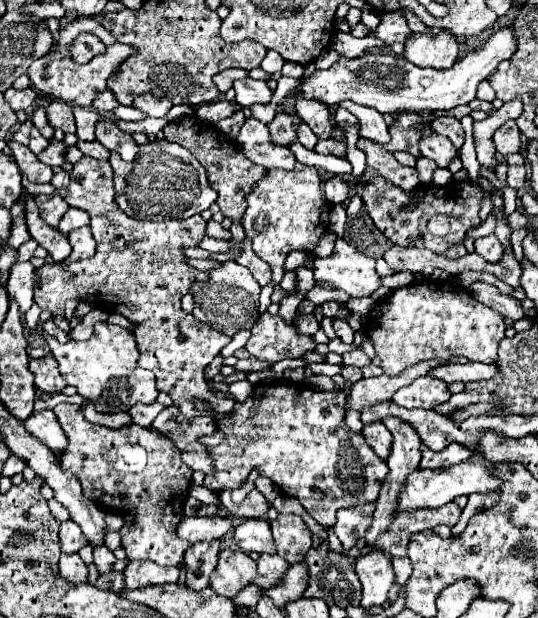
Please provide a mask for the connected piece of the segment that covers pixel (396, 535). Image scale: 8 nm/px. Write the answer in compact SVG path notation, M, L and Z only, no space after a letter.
M455 503L443 505L441 509L413 509L411 513L399 513L381 537L377 537L375 547L385 551L389 557L405 555L405 541L413 533L433 529L435 525L453 527L459 521L461 509Z

